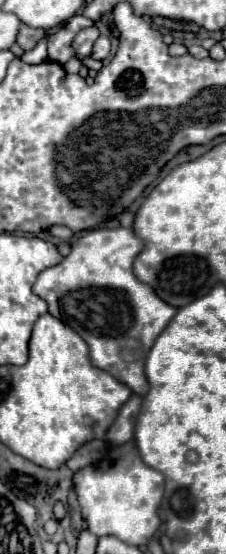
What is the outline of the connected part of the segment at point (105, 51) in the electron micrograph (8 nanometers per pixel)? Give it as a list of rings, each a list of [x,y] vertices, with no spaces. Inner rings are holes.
[[[100,36],[96,42],[94,42],[94,48],[92,48],[92,58],[96,58],[96,60],[104,60],[104,58],[108,58],[108,54],[110,54],[110,38],[108,36]]]

